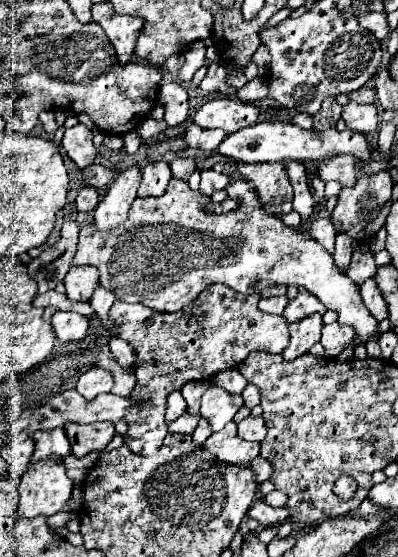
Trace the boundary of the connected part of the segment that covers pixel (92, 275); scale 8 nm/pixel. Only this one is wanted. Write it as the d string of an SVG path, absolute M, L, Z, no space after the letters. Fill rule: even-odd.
M71 267L65 287L71 301L91 301L93 291L99 287L99 271L95 267Z

